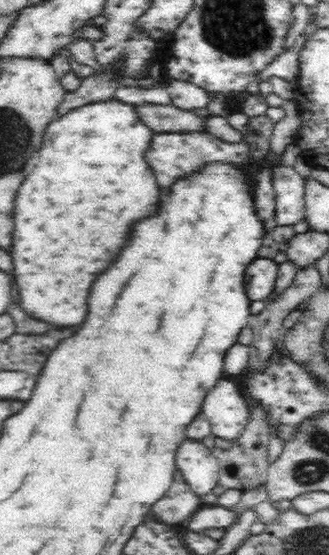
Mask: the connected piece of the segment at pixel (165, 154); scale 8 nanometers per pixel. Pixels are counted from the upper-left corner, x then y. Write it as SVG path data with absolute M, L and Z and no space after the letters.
M169 132L155 133L149 150L145 154L147 164L153 168L157 182L161 188L169 188L173 186L173 182L185 174L191 174L193 170L206 166L211 162L227 162L231 165L241 165L250 162L249 149L247 143L243 141L239 144L231 144L231 142L223 142L215 136L202 132Z

